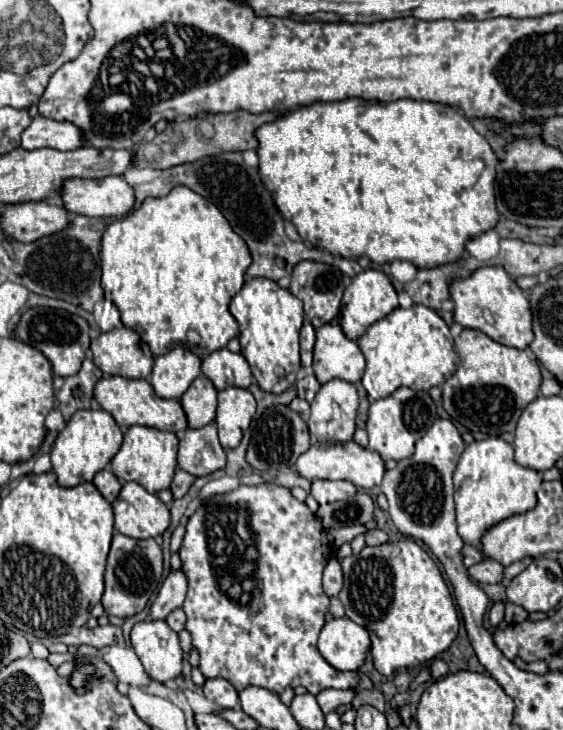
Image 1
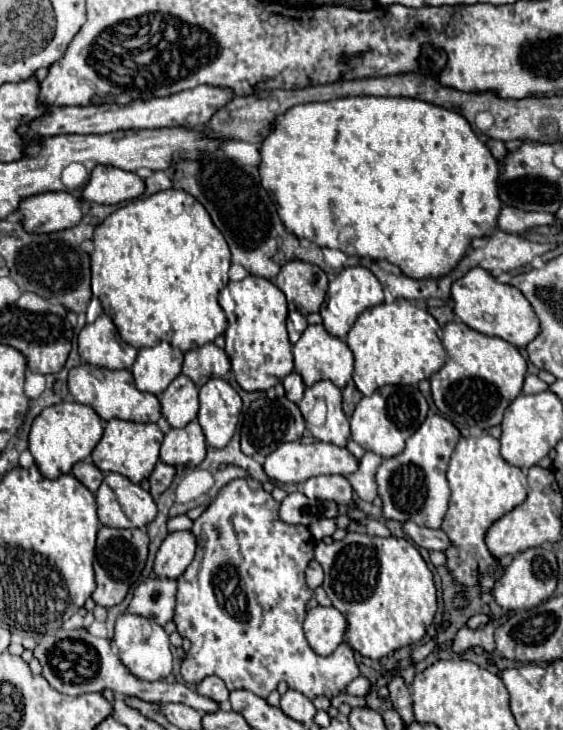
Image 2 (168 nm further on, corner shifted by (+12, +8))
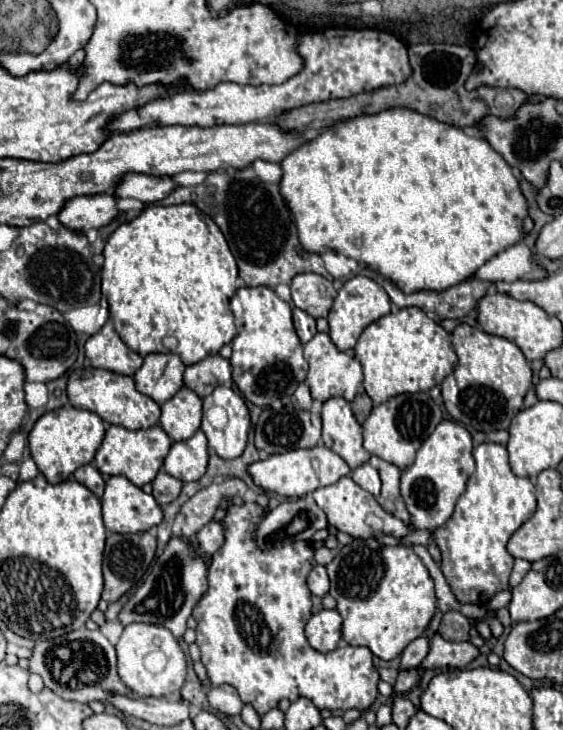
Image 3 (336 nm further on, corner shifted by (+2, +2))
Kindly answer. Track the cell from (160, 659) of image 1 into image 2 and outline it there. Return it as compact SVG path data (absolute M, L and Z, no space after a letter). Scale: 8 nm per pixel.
M122 614L116 620L114 644L118 648L118 656L122 664L130 670L130 674L134 674L140 680L156 682L156 680L164 680L172 672L172 652L170 652L168 634L152 618L142 618L136 614Z

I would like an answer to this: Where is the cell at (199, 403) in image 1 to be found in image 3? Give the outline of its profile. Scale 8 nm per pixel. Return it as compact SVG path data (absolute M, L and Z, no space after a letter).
M186 386L180 388L178 394L174 394L166 404L162 404L160 424L174 442L188 440L200 428L200 420L202 398Z

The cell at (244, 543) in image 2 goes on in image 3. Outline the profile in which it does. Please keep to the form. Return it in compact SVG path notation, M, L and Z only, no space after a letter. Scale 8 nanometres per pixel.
M244 502L242 506L230 506L230 508L228 508L228 512L226 512L226 516L224 516L224 520L222 520L222 526L224 526L224 544L222 544L222 546L218 548L218 552L212 556L210 568L208 568L208 590L204 592L204 596L198 600L198 604L196 604L194 610L192 610L192 616L194 616L194 620L196 620L196 644L198 644L200 652L202 652L202 664L204 664L204 668L206 668L206 674L208 674L208 680L210 680L210 688L216 688L216 686L220 686L220 684L230 684L230 686L234 686L234 688L238 690L242 702L252 704L258 714L266 714L268 710L276 708L282 698L288 698L290 702L294 702L294 700L298 700L300 696L310 698L310 700L316 704L318 710L324 710L324 708L328 708L328 710L336 710L336 708L340 708L340 710L350 710L350 708L356 708L356 710L360 710L360 712L368 710L370 704L374 702L376 694L378 694L378 688L376 688L376 686L378 686L378 680L380 680L380 676L378 676L378 672L376 672L376 668L374 668L374 664L372 664L372 652L370 652L368 648L350 646L350 644L344 644L344 642L342 642L342 646L338 646L338 648L334 650L334 654L318 654L318 652L308 644L308 640L306 640L306 636L304 636L304 626L306 626L306 622L308 622L308 618L310 618L310 608L312 608L312 600L310 600L310 598L312 598L312 594L310 594L310 590L308 590L306 578L308 578L308 574L312 572L312 568L316 566L314 548L312 548L310 542L300 540L300 542L294 542L294 544L286 544L286 546L282 546L282 548L260 550L260 548L256 546L256 526L262 522L262 518L264 518L266 514L268 514L268 508L262 508L262 506L256 504L256 502Z

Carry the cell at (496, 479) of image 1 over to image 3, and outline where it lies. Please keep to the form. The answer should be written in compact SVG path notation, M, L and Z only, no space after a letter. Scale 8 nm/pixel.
M482 442L474 448L476 470L468 478L466 490L456 502L450 520L432 532L436 546L442 552L440 568L448 586L460 602L484 604L494 592L508 588L508 578L514 558L506 552L508 538L524 524L536 510L534 484L528 478L512 474L506 446Z

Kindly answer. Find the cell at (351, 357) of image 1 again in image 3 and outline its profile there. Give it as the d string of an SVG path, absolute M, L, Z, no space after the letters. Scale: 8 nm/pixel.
M318 332L308 344L304 344L304 358L310 364L310 372L308 372L306 382L310 386L310 392L312 392L314 400L326 402L332 396L340 396L340 398L344 398L348 402L354 400L358 388L364 382L362 366L354 356L350 356L346 352L340 352L328 334Z

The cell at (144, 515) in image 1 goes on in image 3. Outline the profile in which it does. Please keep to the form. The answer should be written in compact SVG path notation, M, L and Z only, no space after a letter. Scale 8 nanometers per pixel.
M110 476L102 496L104 524L110 532L146 532L162 522L162 510L152 494L134 486L126 476Z

